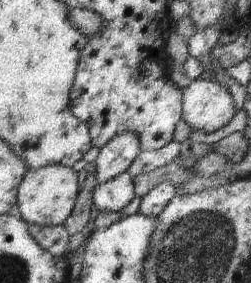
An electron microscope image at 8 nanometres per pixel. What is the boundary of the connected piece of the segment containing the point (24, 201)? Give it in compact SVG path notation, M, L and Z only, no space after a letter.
M49 164L36 170L27 170L18 187L16 213L26 222L40 227L62 225L71 215L79 193L76 171L61 164Z

